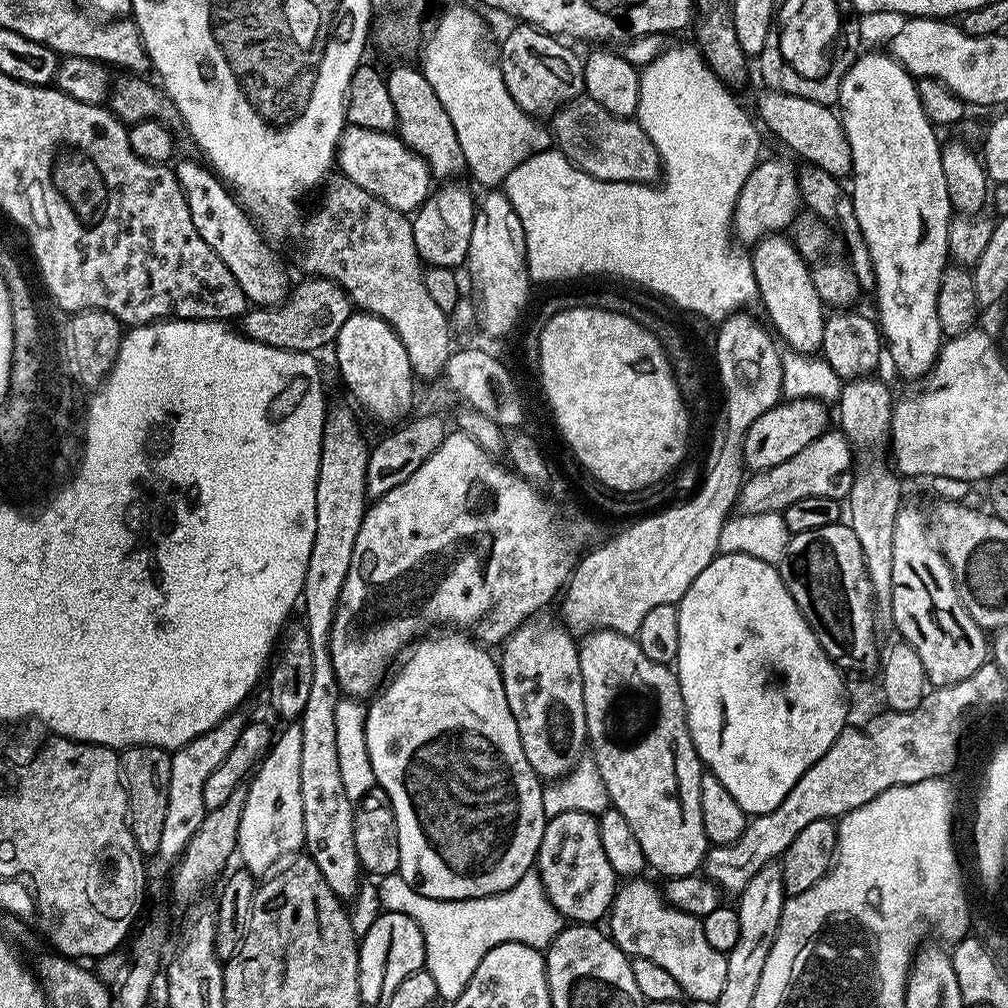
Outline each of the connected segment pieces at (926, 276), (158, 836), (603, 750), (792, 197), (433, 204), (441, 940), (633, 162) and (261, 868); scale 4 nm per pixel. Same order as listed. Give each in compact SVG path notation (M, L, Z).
M887 51L867 52L858 56L842 78L838 101L852 154L850 195L854 214L858 214L858 226L862 226L862 234L874 262L874 295L876 308L880 311L878 327L886 345L887 359L888 356L892 359L898 375L919 381L927 377L936 365L942 345L938 286L944 277L944 269L950 264L948 231L954 211L942 172L942 140L936 137L937 129L926 118L922 102L918 102L916 80Z
M133 744L120 752L120 770L124 774L124 788L128 792L128 828L136 839L136 848L141 857L156 856L158 844L162 842L162 826L166 822L166 805L170 802L169 749Z
M593 630L579 641L578 647L588 727L586 744L591 760L598 766L598 774L602 774L609 805L630 822L630 830L634 830L634 838L642 846L649 869L661 872L664 878L699 873L710 842L702 826L702 765L690 738L680 679L669 665L646 658L635 639L620 632Z
M761 159L756 169L746 178L732 215L732 230L737 241L744 246L755 246L766 236L788 230L801 215L802 199L797 169L784 160Z
M460 182L439 185L418 207L411 219L415 248L421 261L429 267L454 270L458 265L461 267L467 258L476 200L462 185L456 183Z
M535 870L522 874L510 890L486 896L482 902L438 900L425 896L416 896L414 902L416 909L411 909L410 915L422 930L424 967L434 974L438 997L445 1002L459 998L474 970L478 970L478 962L482 962L494 946L502 946L502 942L522 942L531 948L547 950L566 927L564 917L550 902L540 874Z
M587 98L570 101L551 117L550 131L555 147L560 147L559 155L566 158L573 169L583 172L593 181L648 186L661 179L660 155L643 127L635 119L610 114L598 106L598 102Z
M296 722L289 723L285 728L288 729L273 739L272 747L251 773L246 786L246 806L238 822L238 860L240 856L244 863L241 865L256 878L271 873L287 852L296 854L304 848L306 822L302 822L302 730Z

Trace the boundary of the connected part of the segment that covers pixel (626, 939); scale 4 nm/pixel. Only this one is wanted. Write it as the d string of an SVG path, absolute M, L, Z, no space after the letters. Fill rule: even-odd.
M632 878L617 887L606 917L606 928L612 941L629 958L641 956L662 966L662 970L678 982L685 997L701 1000L708 1006L715 1005L718 994L722 994L722 985L726 983L727 955L710 946L701 917L673 908L662 899L661 889L644 879Z

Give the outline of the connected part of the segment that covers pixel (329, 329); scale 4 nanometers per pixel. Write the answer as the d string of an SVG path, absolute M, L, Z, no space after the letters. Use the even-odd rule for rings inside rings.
M309 277L289 291L285 302L278 306L255 307L241 318L241 333L249 340L286 349L291 352L318 352L318 349L335 343L338 331L347 318L352 316L354 305L344 289L330 279Z

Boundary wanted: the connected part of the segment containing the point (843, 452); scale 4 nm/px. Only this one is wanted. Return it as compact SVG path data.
M827 430L804 450L773 469L753 472L740 485L738 508L744 514L783 513L801 498L834 498L843 501L851 490L854 475L854 449L843 432Z

